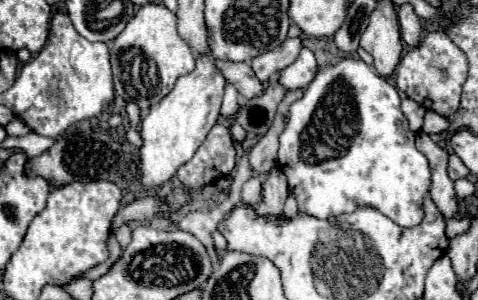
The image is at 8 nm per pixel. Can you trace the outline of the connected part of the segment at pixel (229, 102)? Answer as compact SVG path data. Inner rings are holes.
M226 85L220 115L226 117L226 119L230 119L230 117L236 117L238 109L240 109L240 105L238 105L238 91L236 91L232 85Z

